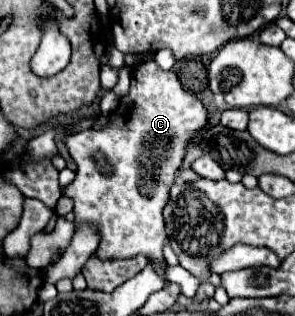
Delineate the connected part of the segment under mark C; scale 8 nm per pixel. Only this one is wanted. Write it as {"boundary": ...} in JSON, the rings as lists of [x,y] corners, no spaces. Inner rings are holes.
{"boundary":[[[145,60],[131,70],[131,90],[125,98],[121,98],[117,110],[111,114],[111,124],[103,130],[77,132],[65,140],[69,154],[77,164],[77,178],[63,188],[63,196],[73,200],[75,226],[81,226],[85,222],[97,228],[99,246],[93,254],[95,258],[99,260],[135,258],[143,254],[145,258],[149,258],[153,270],[167,282],[165,276],[167,262],[161,252],[167,236],[165,236],[165,224],[161,212],[163,206],[167,204],[167,194],[175,180],[175,172],[181,166],[185,146],[195,136],[195,132],[205,126],[205,122],[207,122],[205,106],[193,94],[183,90],[177,74],[173,70],[169,72],[161,70],[153,60]],[[97,152],[103,154],[105,160],[109,162],[111,174],[105,176],[97,170],[97,164],[93,160]]]}

